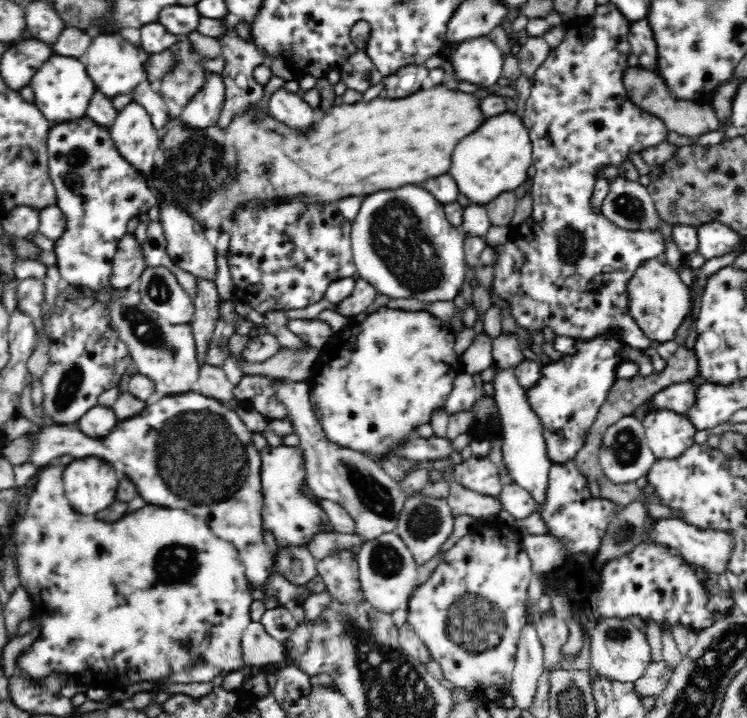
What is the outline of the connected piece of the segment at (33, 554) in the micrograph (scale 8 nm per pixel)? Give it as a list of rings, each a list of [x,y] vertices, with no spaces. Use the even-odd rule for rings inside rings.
[[[60,465],[43,467],[36,477],[36,484],[27,502],[27,509],[23,519],[17,523],[14,529],[15,550],[17,550],[18,569],[20,569],[20,581],[22,587],[30,594],[33,601],[33,616],[38,615],[42,628],[41,634],[35,642],[28,646],[20,657],[17,657],[18,677],[32,681],[34,685],[42,682],[46,676],[56,674],[65,676],[69,683],[84,684],[92,688],[108,688],[117,684],[128,686],[128,684],[147,683],[151,685],[151,679],[158,677],[168,678],[170,673],[186,670],[192,662],[206,660],[208,663],[220,667],[224,674],[241,670],[245,664],[240,652],[241,637],[243,631],[256,617],[251,611],[253,590],[249,588],[249,581],[245,576],[245,569],[240,560],[240,553],[232,548],[232,543],[220,540],[214,536],[214,532],[208,528],[208,524],[194,516],[196,512],[184,512],[184,510],[168,510],[157,504],[147,504],[136,512],[128,513],[113,523],[100,520],[95,515],[81,515],[76,512],[66,498],[63,487],[63,470]]]

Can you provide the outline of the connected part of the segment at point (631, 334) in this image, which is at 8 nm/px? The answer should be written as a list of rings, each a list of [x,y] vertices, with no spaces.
[[[597,5],[589,17],[568,20],[565,38],[540,65],[531,80],[531,94],[522,113],[524,127],[532,144],[532,166],[536,174],[532,184],[532,216],[512,228],[508,240],[492,244],[496,251],[492,296],[510,304],[510,314],[519,328],[541,332],[550,329],[558,336],[568,336],[575,343],[593,341],[596,337],[612,335],[616,341],[649,351],[652,339],[636,324],[629,311],[627,284],[644,260],[663,258],[665,239],[659,232],[625,230],[613,224],[591,203],[598,170],[604,166],[620,166],[630,154],[640,154],[665,142],[668,128],[664,122],[632,103],[624,85],[628,54],[630,23],[616,5]]]

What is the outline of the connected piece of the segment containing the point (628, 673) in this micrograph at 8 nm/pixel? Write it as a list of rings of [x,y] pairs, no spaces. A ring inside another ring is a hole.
[[[620,619],[599,623],[592,636],[590,650],[591,665],[596,670],[597,676],[621,683],[634,684],[644,676],[648,664],[653,661],[647,635],[631,622],[621,622]]]

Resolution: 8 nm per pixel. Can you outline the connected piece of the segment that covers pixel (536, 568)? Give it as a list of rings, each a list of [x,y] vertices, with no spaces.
[[[530,534],[523,537],[523,547],[531,561],[532,580],[528,586],[528,601],[533,609],[538,609],[538,601],[543,594],[540,577],[564,564],[568,551],[558,539],[550,535]]]

